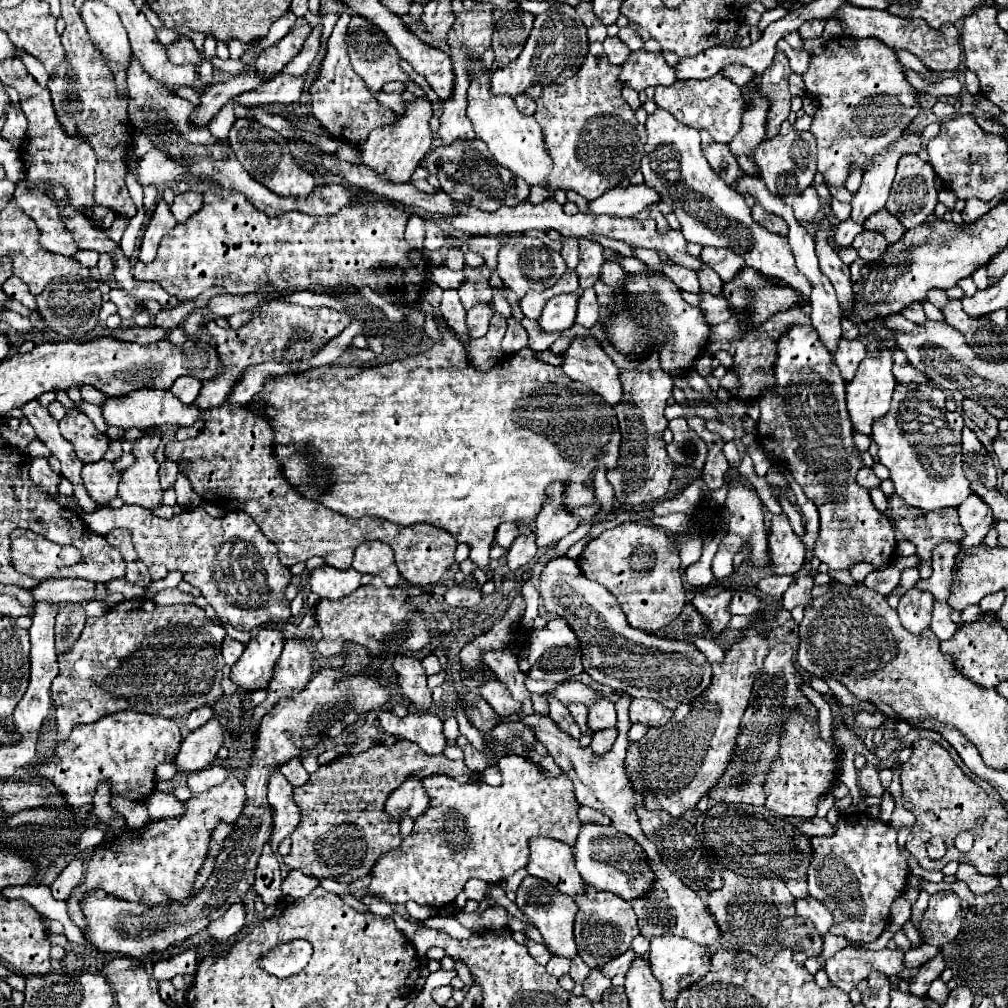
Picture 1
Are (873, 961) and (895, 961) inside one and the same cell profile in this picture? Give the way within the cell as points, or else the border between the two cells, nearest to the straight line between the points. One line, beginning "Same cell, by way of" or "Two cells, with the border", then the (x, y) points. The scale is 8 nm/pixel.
Same cell, by way of (884, 964)

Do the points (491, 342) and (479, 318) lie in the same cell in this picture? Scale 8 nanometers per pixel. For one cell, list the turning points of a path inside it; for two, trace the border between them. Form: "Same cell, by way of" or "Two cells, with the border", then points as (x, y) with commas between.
Two cells, with the border (469, 339), (474, 340), (483, 338), (483, 336), (487, 334), (487, 332), (489, 331), (489, 324), (493, 315), (493, 309)

